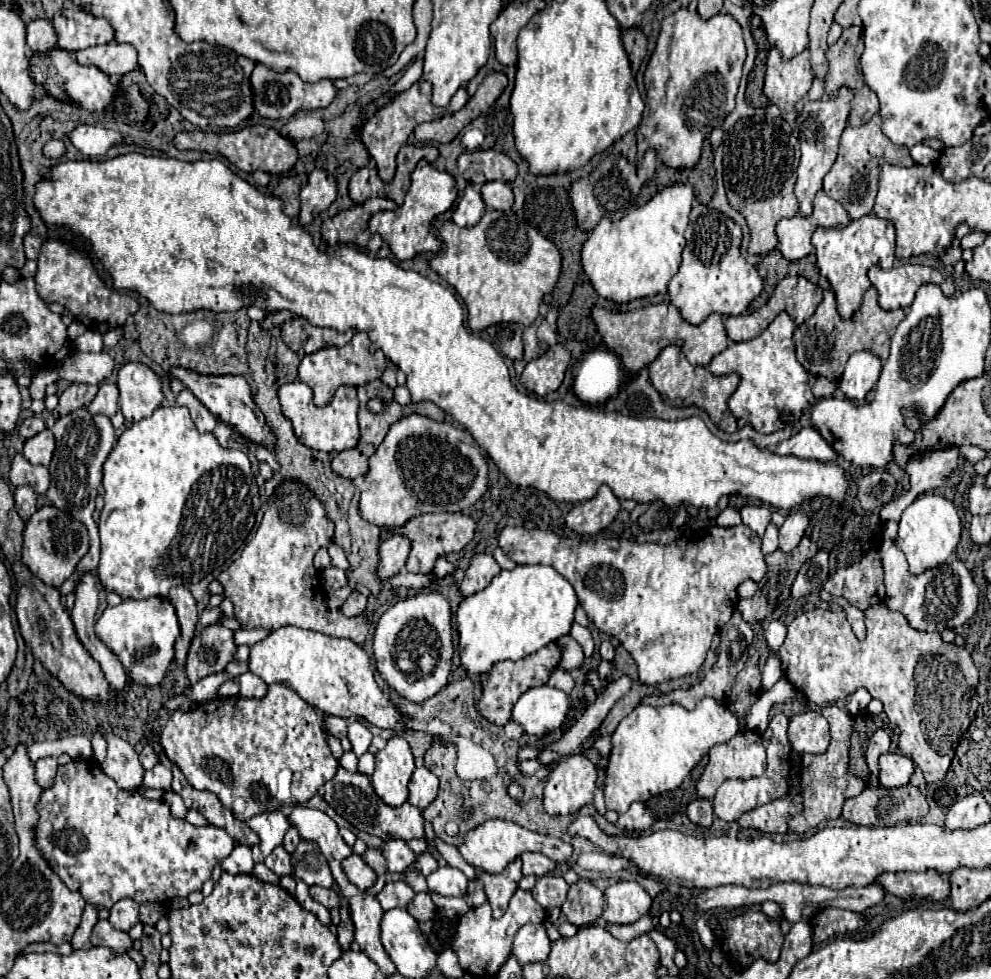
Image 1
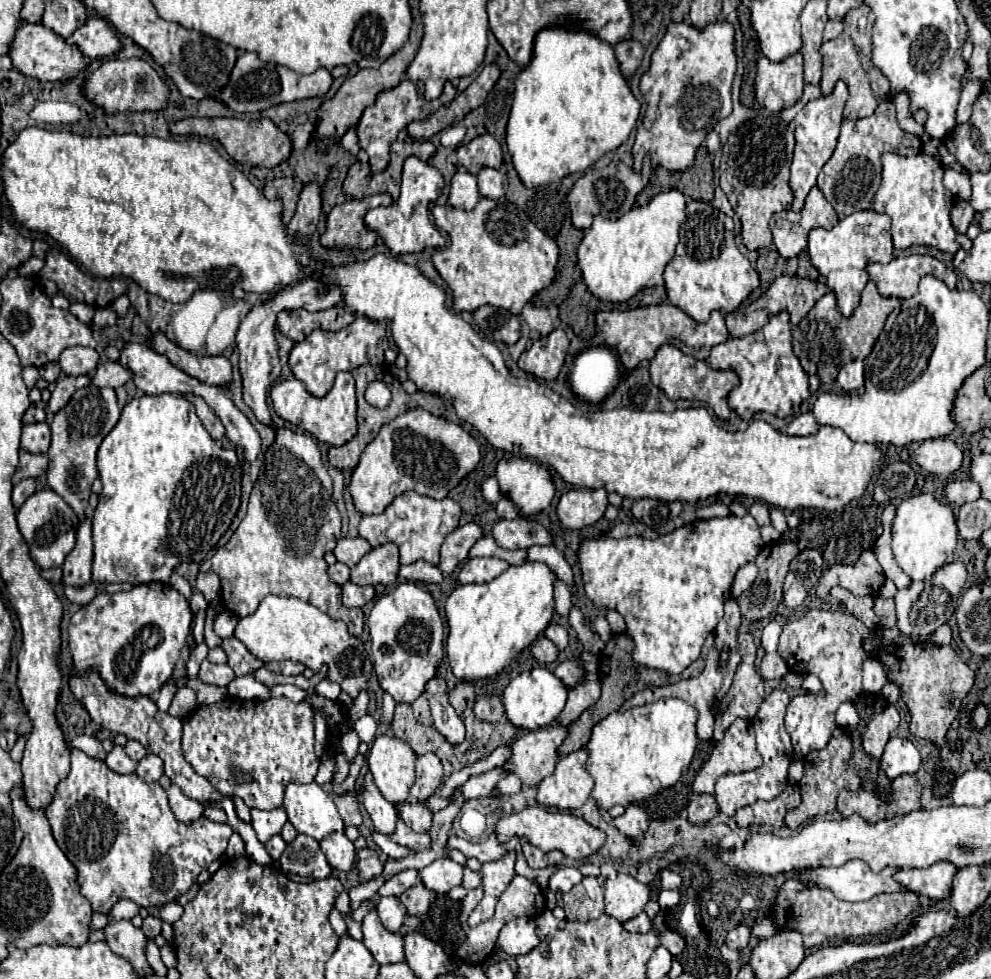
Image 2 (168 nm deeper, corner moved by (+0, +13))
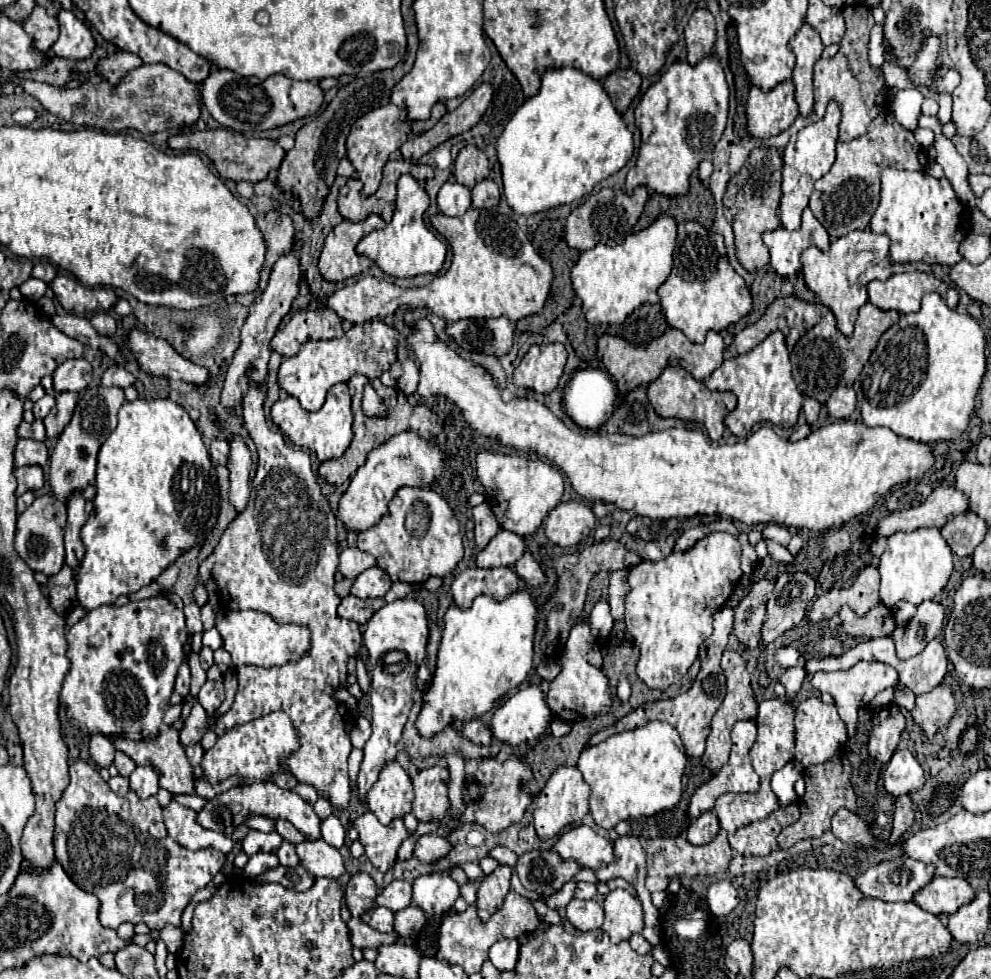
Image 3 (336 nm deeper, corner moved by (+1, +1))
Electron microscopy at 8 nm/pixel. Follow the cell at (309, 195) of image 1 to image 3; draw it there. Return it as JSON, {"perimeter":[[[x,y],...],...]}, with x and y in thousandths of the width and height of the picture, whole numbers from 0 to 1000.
{"perimeter":[[[299,246],[295,250],[295,254],[279,267],[279,271],[274,273],[274,279],[272,279],[270,293],[264,299],[264,305],[252,314],[252,322],[244,334],[244,350],[238,356],[234,373],[230,375],[230,381],[228,381],[228,391],[224,397],[224,414],[226,416],[242,418],[244,406],[248,403],[248,397],[250,397],[250,375],[252,373],[256,375],[256,379],[254,379],[256,389],[268,387],[268,373],[272,367],[272,346],[281,338],[283,328],[293,320],[295,307],[301,303],[301,297],[303,297],[303,283],[305,283],[303,254],[305,254],[305,246]]]}

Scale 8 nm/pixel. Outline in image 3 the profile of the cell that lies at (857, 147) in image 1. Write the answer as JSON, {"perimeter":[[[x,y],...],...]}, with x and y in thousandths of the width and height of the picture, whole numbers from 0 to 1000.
{"perimeter":[[[898,113],[888,115],[876,130],[876,136],[844,150],[844,166],[840,173],[823,185],[817,201],[817,213],[823,224],[836,234],[840,244],[846,244],[858,236],[874,234],[888,203],[888,177],[892,171],[912,171],[916,175],[930,175],[936,169],[936,160],[918,134],[910,132]]]}

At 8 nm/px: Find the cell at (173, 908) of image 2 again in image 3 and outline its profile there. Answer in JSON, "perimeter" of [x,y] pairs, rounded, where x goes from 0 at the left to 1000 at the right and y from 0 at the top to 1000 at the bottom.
{"perimeter":[[[168,945],[161,951],[161,959],[170,965],[170,971],[172,973],[180,973],[180,969],[184,965],[184,957],[186,957],[186,949],[184,947],[178,947],[178,945]]]}

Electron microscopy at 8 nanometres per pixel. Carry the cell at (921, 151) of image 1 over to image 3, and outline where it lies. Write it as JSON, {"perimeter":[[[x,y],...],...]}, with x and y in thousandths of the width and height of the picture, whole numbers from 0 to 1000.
{"perimeter":[[[912,91],[904,93],[898,105],[898,111],[904,120],[904,124],[916,132],[924,134],[926,132],[926,120],[928,120],[928,107],[930,107],[930,95],[926,91]]]}

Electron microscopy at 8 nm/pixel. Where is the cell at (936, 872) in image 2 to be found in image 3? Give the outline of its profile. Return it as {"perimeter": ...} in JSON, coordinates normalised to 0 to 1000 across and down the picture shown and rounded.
{"perimeter":[[[942,896],[934,906],[930,906],[924,914],[922,914],[922,922],[942,935],[961,935],[967,931],[969,924],[977,922],[983,918],[983,908],[969,896]]]}

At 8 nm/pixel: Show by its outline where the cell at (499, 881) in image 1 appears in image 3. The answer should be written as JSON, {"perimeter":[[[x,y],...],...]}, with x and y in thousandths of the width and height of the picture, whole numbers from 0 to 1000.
{"perimeter":[[[503,884],[494,894],[490,894],[482,908],[482,937],[484,941],[492,941],[507,924],[511,912],[515,910],[515,886]]]}

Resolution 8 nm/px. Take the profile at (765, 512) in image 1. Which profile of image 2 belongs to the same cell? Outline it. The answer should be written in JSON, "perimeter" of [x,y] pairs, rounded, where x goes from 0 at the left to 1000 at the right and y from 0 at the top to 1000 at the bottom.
{"perimeter":[[[760,514],[758,518],[756,518],[756,526],[760,526],[762,528],[762,532],[768,536],[768,538],[772,538],[772,536],[776,536],[778,534],[778,530],[776,530],[776,518],[772,516],[772,514]]]}

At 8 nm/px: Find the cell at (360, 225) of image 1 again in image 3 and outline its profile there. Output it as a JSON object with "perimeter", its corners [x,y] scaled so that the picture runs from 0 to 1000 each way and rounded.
{"perimeter":[[[371,220],[367,226],[351,226],[347,224],[343,230],[339,230],[333,240],[329,242],[321,275],[327,285],[331,287],[345,287],[357,281],[363,281],[367,277],[363,269],[363,260],[359,258],[361,246],[377,236],[387,234],[390,228],[383,220]]]}

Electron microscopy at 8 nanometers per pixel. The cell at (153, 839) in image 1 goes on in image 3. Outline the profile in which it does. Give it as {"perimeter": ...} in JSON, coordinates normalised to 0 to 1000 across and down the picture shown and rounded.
{"perimeter":[[[77,777],[71,781],[71,802],[67,804],[67,808],[63,810],[61,818],[57,820],[57,847],[54,847],[54,867],[57,867],[57,877],[63,882],[65,890],[71,894],[71,898],[83,906],[85,910],[89,912],[95,912],[101,920],[101,943],[105,947],[111,947],[111,949],[119,949],[121,943],[125,941],[131,941],[133,945],[137,943],[147,943],[151,949],[163,949],[168,943],[174,943],[174,945],[182,945],[182,937],[184,937],[184,931],[186,926],[190,924],[190,920],[194,918],[194,914],[202,908],[202,906],[208,906],[214,896],[222,890],[222,886],[226,884],[228,879],[228,873],[220,867],[200,867],[200,869],[192,869],[184,863],[180,863],[174,855],[170,855],[170,849],[168,849],[168,843],[163,839],[163,824],[159,820],[157,814],[151,814],[151,816],[141,816],[135,808],[129,808],[125,814],[123,812],[117,812],[109,800],[99,792],[99,785],[93,781],[93,779],[87,779],[87,777]]]}

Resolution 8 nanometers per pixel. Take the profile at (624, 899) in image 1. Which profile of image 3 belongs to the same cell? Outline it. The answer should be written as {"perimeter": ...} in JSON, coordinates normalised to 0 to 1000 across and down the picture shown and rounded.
{"perimeter":[[[620,908],[612,914],[609,933],[612,937],[607,949],[616,955],[616,961],[620,963],[630,961],[650,949],[648,922],[644,916],[638,916],[632,908]]]}

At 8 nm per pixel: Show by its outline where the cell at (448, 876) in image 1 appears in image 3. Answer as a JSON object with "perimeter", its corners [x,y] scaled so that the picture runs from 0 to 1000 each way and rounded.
{"perimeter":[[[424,894],[416,902],[416,918],[420,920],[422,926],[428,928],[430,935],[444,935],[452,933],[458,924],[458,920],[464,914],[462,902],[454,894]]]}

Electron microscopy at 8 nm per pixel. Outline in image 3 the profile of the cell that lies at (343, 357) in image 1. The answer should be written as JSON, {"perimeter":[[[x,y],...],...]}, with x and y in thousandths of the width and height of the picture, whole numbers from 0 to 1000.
{"perimeter":[[[371,328],[365,332],[357,332],[343,346],[333,348],[309,348],[299,363],[287,367],[281,379],[281,391],[291,401],[297,403],[309,420],[321,420],[327,414],[329,401],[335,393],[351,389],[357,383],[383,385],[385,379],[394,377],[400,369],[400,352],[402,338],[387,328]]]}

